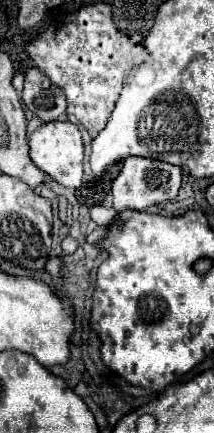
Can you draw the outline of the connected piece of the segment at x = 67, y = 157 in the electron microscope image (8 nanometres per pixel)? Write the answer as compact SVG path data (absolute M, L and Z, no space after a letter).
M53 120L35 128L29 136L29 154L39 170L57 180L63 188L77 190L83 176L83 140L79 128L69 120Z

